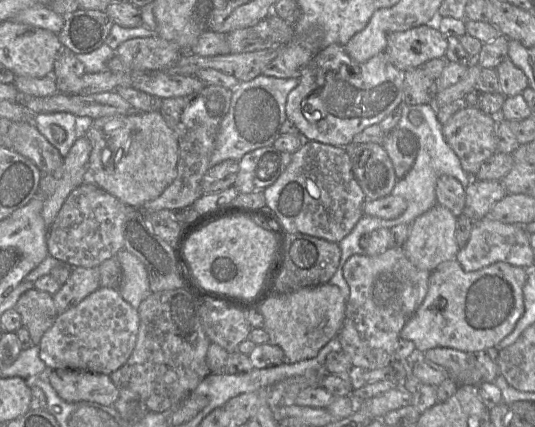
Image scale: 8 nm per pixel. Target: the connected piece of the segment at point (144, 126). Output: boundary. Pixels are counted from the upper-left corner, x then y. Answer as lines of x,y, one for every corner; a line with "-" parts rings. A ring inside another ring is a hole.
159,111
112,115
94,119
85,136
91,143
91,153
89,170
84,174
84,183
95,183
126,205
140,208
144,203
156,199
177,175
178,140

